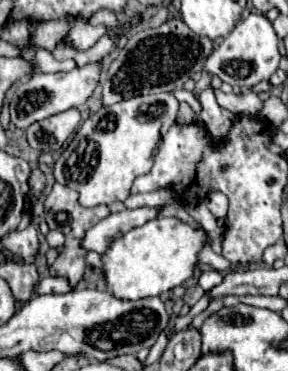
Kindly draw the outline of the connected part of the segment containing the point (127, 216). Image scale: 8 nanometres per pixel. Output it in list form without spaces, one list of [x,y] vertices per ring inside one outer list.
[[[124,209],[120,213],[112,213],[106,219],[102,219],[100,223],[96,223],[94,227],[90,227],[82,239],[82,247],[86,251],[96,251],[96,253],[104,253],[106,247],[110,245],[110,241],[114,241],[116,237],[124,235],[126,231],[144,225],[146,221],[156,217],[156,209]]]

